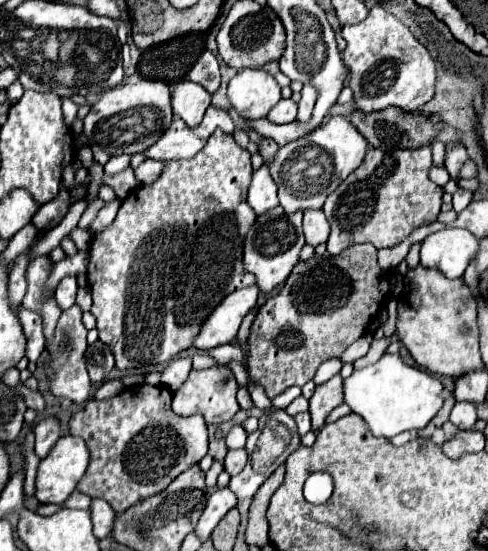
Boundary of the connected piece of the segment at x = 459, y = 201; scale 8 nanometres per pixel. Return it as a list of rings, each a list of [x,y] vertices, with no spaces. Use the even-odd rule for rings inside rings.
[[[458,189],[456,193],[454,193],[454,211],[456,213],[460,213],[462,209],[466,209],[466,205],[472,201],[472,191],[466,191],[466,189]]]

